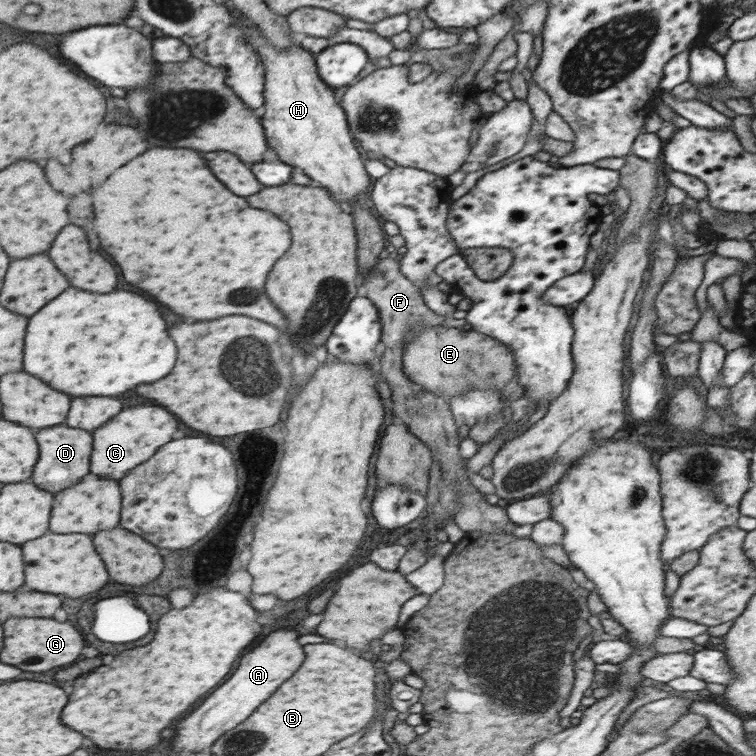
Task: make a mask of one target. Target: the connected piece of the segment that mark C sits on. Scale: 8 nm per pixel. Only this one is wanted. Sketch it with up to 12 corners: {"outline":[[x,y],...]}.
{"outline":[[160,406],[122,410],[94,436],[92,474],[120,480],[174,438]]}

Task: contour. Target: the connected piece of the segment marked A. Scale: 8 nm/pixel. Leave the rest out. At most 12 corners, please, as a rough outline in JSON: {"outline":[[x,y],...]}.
{"outline":[[278,630],[178,724],[174,750],[200,752],[244,722],[304,662]]}

